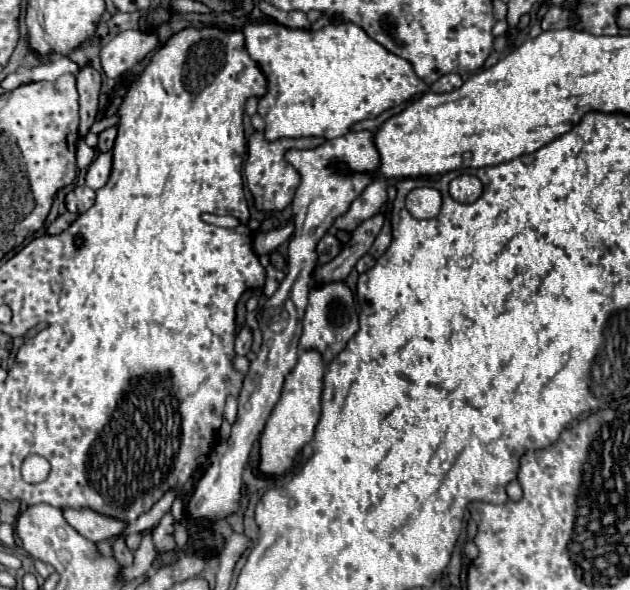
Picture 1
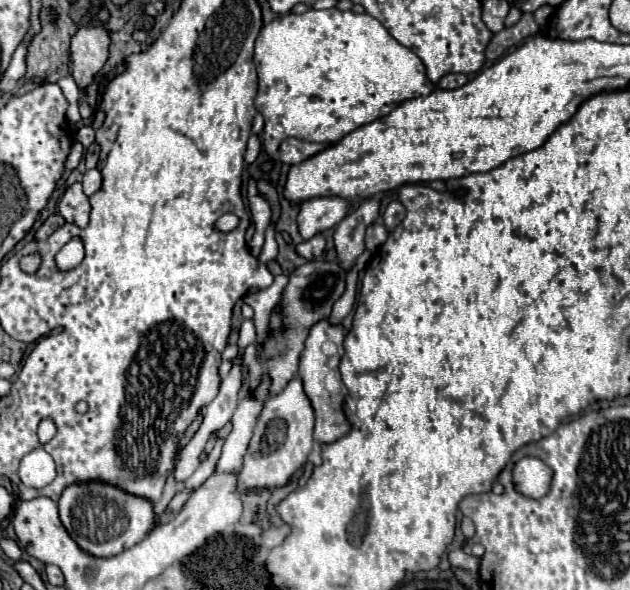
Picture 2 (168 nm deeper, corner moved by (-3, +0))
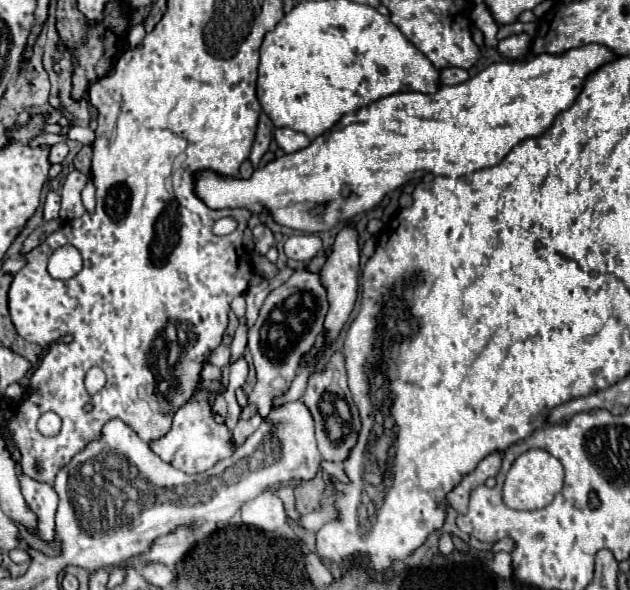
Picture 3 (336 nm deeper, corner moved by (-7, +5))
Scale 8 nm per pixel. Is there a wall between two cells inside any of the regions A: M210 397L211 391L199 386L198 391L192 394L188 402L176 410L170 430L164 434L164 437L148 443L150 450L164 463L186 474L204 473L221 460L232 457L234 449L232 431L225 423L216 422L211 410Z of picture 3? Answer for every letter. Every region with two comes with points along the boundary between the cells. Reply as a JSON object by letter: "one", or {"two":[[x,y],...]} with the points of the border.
{"A":"one"}

